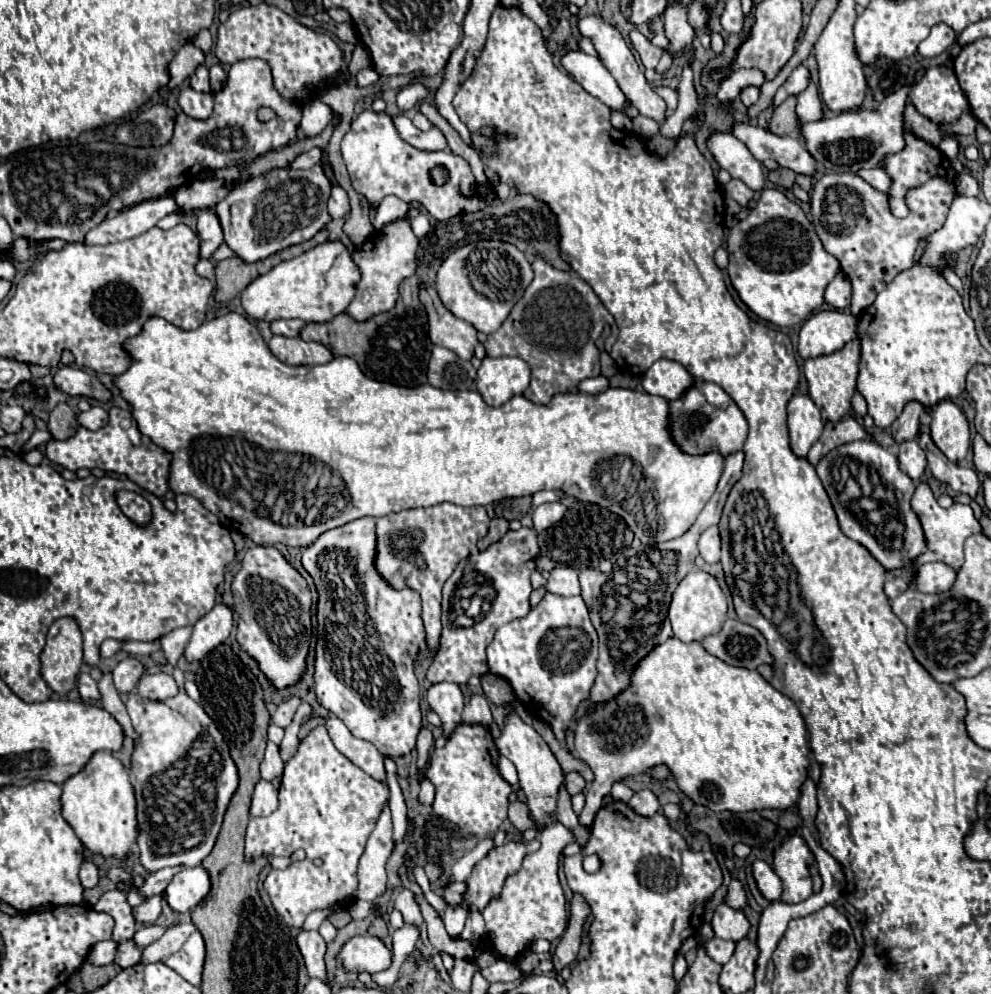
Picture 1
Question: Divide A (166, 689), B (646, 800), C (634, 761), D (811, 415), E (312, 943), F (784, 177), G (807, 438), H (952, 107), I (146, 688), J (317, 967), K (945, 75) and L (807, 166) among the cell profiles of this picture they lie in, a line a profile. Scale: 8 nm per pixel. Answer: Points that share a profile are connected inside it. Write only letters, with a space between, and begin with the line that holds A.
A I
B
C
D G
E J
F
H K
L

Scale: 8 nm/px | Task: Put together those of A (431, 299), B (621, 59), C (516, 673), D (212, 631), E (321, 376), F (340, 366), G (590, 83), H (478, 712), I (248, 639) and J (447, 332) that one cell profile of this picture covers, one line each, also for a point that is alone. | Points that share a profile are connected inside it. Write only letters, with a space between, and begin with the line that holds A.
A J
B
C
D
E F
G
H
I

